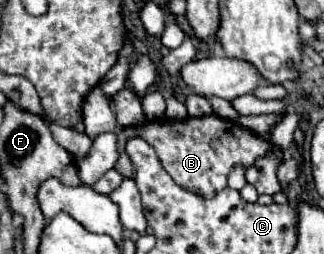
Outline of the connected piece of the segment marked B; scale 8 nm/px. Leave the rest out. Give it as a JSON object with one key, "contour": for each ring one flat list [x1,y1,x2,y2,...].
{"contour":[[216,114,200,116,200,118,188,116,184,120,170,120,170,118,146,120,142,126,128,126,118,132,120,158,118,158,118,168,114,170,122,174,122,178,134,178,134,166,124,152,124,144,132,136,142,136,146,142,150,142,156,148,162,166,178,186,204,198,212,198,214,194,226,188,228,174,234,166,250,168,258,158,266,156,272,148,268,140,262,140,258,134,250,132,238,122,220,118]]}

